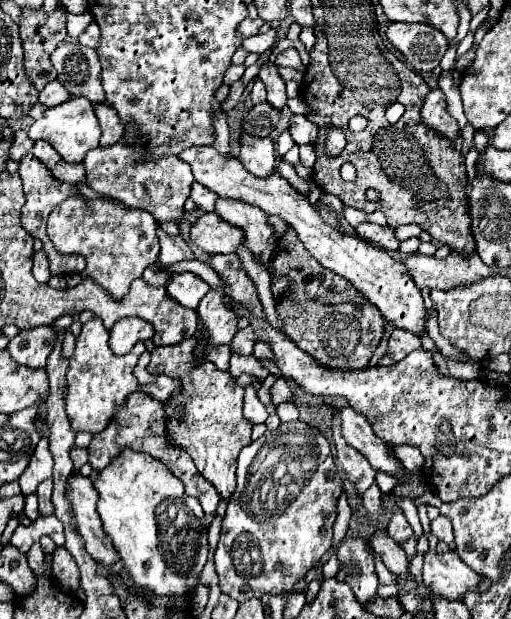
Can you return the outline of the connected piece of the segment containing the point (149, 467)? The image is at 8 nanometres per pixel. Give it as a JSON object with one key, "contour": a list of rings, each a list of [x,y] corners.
{"contour":[[[124,449],[100,471],[94,481],[98,491],[98,515],[106,535],[112,537],[128,575],[156,591],[156,595],[186,595],[198,585],[198,575],[208,557],[208,531],[204,531],[204,511],[198,499],[186,495],[184,485],[160,461]]]}

